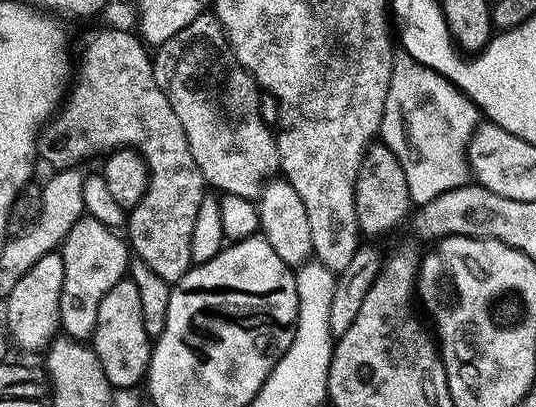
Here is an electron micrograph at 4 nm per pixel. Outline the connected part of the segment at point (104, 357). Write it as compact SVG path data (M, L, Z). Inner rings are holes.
M131 279L119 281L106 291L102 304L98 306L98 323L90 344L113 390L139 386L139 381L141 384L147 378L154 341L151 336L148 338L148 325L144 322L144 297Z

